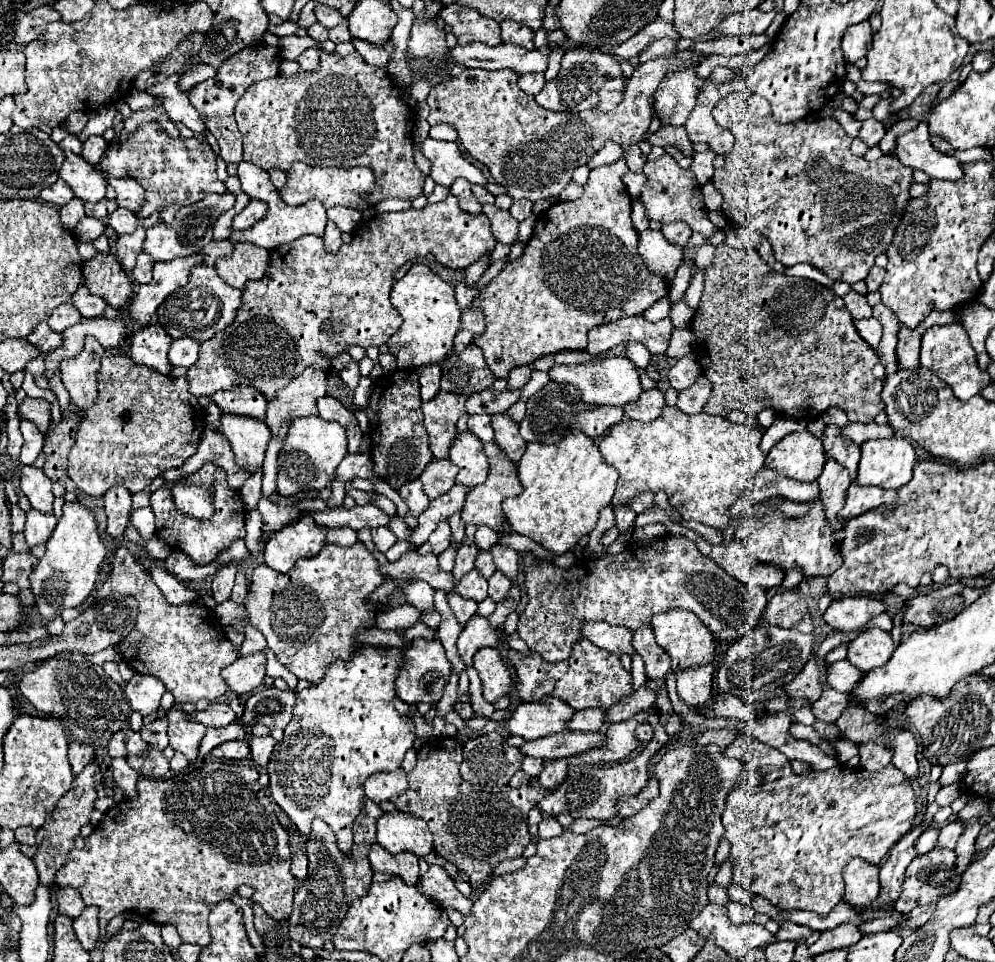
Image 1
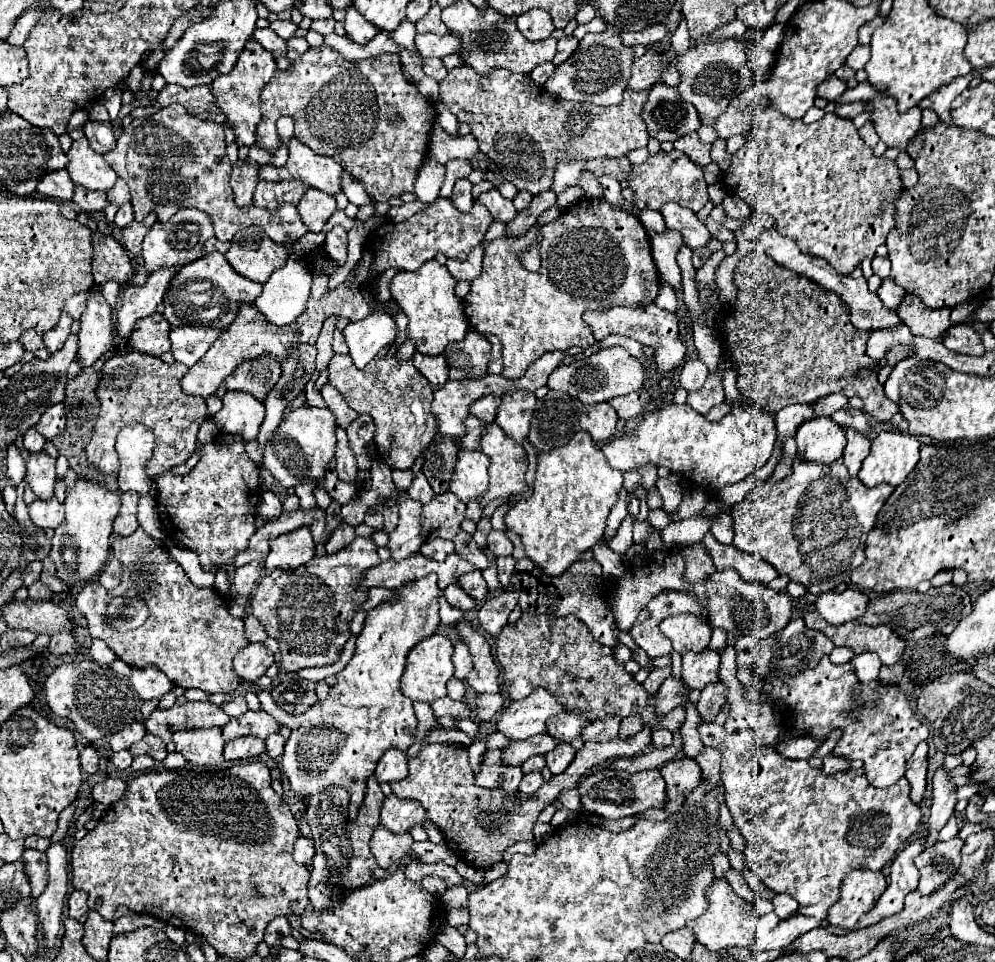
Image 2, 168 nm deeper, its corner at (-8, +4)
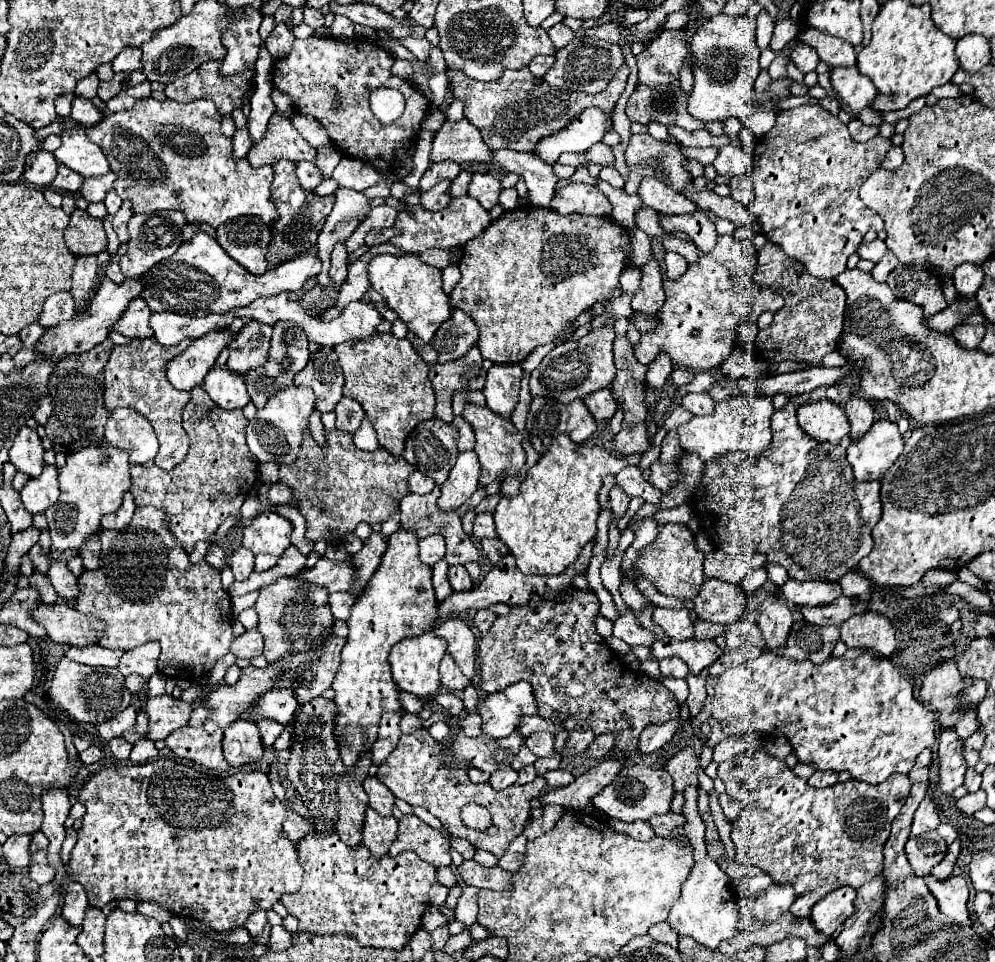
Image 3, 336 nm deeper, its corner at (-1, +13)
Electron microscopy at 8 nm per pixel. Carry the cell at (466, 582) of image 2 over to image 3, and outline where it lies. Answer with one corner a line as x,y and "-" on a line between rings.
451,565
449,573
447,573
447,579
449,579
453,591
471,589
471,577
469,577
469,573
467,573
467,569
463,565

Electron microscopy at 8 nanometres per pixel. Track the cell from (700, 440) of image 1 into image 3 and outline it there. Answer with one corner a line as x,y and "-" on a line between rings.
731,397
727,401
715,403
715,413
711,417
693,417
685,425
679,427
679,443
683,449
697,453
703,461
717,459
725,455
729,449
741,449
751,453
759,453
771,443
771,423
769,417
773,413
771,399
753,399
753,397

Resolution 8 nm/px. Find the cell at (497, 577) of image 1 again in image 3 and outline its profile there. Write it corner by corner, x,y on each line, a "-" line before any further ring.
483,539
481,541
481,549
483,549
483,553
485,553
485,557
491,561
491,563
497,563
503,555
507,555
509,553
509,549
507,549
507,545
501,541
501,539

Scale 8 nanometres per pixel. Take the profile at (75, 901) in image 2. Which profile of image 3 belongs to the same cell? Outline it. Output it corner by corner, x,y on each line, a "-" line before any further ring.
69,883
63,895
61,915
69,925
81,925
87,909
87,895
81,883

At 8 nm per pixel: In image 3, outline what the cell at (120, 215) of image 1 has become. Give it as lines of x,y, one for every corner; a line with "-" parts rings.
111,189
111,191
107,193
107,197
105,197
103,203
105,203
109,215
115,215
115,213
119,211
119,207
121,207
121,197
115,193
115,189

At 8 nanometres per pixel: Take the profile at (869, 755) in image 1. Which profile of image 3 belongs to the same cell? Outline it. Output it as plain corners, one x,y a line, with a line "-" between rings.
763,653
759,659
723,673
711,705
711,715
721,723
725,737
781,737
783,733
801,763
813,763
815,769
831,769
835,773
849,771
853,779
871,785
883,783
893,773
907,775
917,755
923,749
931,749
937,741
935,715
913,697
913,685
883,655
861,655
853,661
829,657
825,663
815,665

